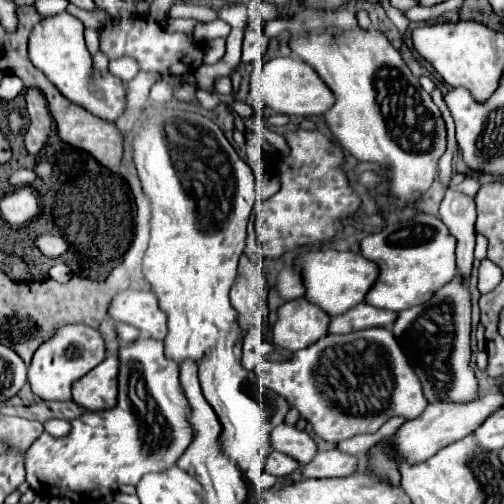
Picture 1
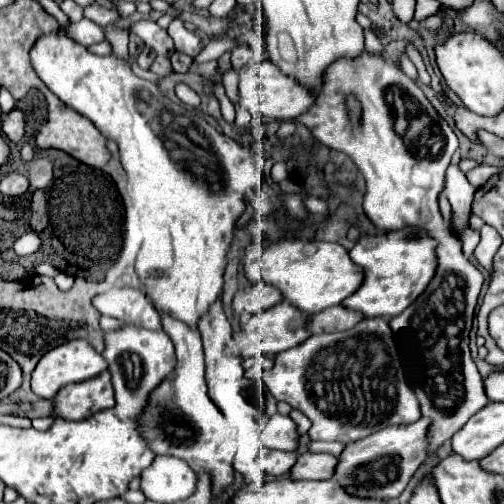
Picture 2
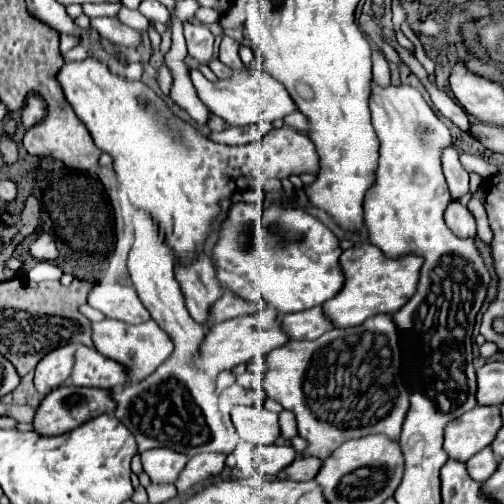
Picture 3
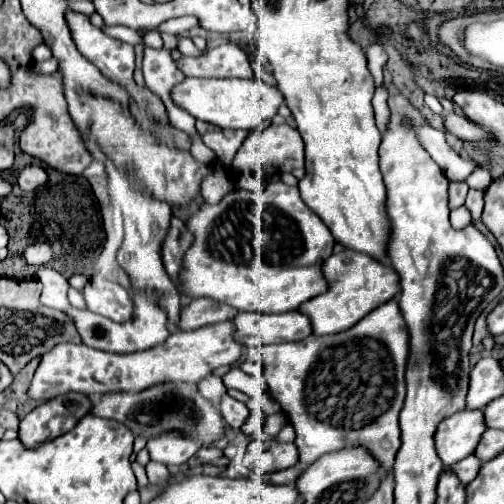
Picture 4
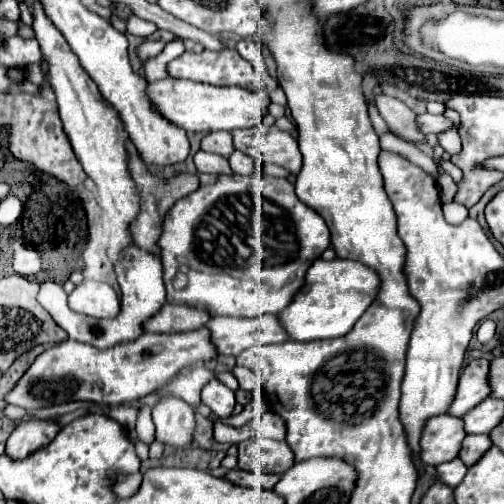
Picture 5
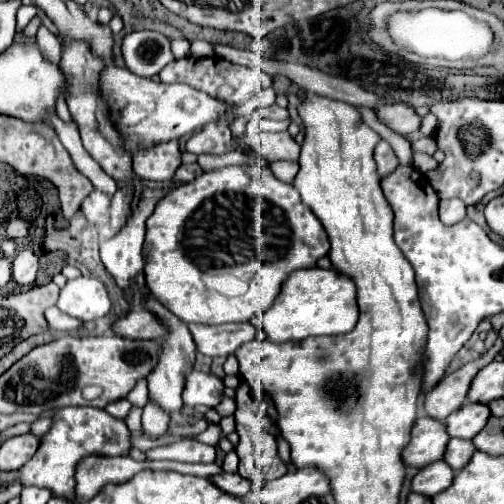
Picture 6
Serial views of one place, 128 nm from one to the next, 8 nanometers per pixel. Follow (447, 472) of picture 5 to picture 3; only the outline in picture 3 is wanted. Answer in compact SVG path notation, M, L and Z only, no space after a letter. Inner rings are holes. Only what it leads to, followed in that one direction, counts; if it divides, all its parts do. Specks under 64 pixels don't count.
M484 448L480 450L476 456L472 456L472 460L466 462L466 468L468 468L468 474L472 476L472 480L476 482L482 482L486 480L498 466L498 460L496 456L492 454L490 448Z

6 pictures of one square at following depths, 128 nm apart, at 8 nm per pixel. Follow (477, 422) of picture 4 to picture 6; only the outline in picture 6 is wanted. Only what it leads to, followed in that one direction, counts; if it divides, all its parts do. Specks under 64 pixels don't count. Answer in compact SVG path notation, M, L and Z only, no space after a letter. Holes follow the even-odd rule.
M420 416L412 426L410 442L404 446L402 460L406 466L424 468L442 458L448 440L450 436L446 434L442 422L428 416Z

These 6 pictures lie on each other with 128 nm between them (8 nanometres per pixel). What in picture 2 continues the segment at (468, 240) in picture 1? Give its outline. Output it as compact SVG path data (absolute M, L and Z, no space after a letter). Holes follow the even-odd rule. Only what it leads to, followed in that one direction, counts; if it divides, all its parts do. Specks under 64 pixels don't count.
M450 164L446 170L446 188L444 190L446 190L446 196L454 210L454 224L450 228L456 230L468 222L470 204L472 204L472 196L476 192L476 188L468 182L466 174L456 164Z

